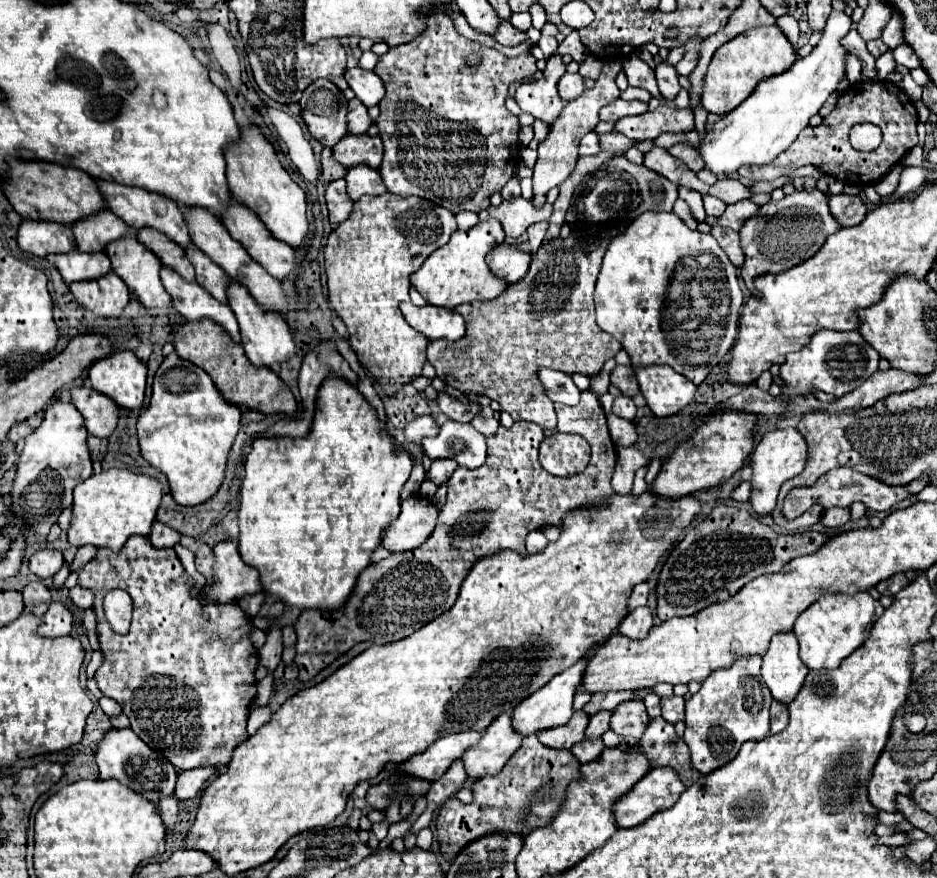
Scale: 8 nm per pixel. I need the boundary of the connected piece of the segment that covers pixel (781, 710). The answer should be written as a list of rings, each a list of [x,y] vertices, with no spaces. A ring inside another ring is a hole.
[[[773,701],[771,703],[771,733],[783,731],[787,721],[789,721],[787,705],[781,705],[781,701]]]

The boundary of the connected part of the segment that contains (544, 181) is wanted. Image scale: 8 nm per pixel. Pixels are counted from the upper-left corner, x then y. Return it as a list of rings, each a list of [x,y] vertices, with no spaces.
[[[607,61],[603,65],[603,73],[599,75],[599,79],[595,81],[595,87],[593,89],[585,89],[577,99],[571,99],[565,103],[561,115],[555,119],[555,123],[551,125],[551,131],[547,135],[545,141],[539,143],[537,147],[537,153],[539,153],[539,159],[535,163],[535,169],[533,169],[533,193],[535,193],[535,201],[537,205],[543,205],[545,203],[545,193],[557,185],[561,185],[573,171],[575,163],[577,163],[577,157],[579,157],[579,139],[593,131],[595,125],[599,123],[599,109],[601,105],[607,105],[609,101],[617,99],[619,97],[619,87],[615,85],[615,75],[621,71],[621,63],[619,61]]]

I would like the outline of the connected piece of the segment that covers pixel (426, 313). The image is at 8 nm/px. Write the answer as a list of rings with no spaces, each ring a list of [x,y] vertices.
[[[411,301],[399,305],[405,321],[425,335],[429,341],[445,339],[445,341],[459,341],[465,335],[465,323],[459,313],[453,313],[445,307],[425,305],[417,307]]]

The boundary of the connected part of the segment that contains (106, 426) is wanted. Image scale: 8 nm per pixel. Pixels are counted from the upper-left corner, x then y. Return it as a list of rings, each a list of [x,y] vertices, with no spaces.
[[[73,387],[71,403],[85,419],[85,427],[93,437],[109,437],[117,425],[119,409],[103,393],[93,391],[91,387]]]

